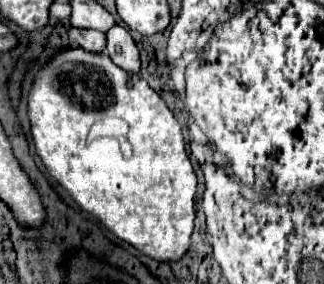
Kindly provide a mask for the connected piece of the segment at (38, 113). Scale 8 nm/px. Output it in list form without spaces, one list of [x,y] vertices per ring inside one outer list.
[[[68,48],[58,52],[54,60],[38,72],[30,90],[28,118],[38,156],[84,212],[98,218],[118,238],[158,262],[176,262],[188,252],[196,216],[196,174],[184,148],[180,124],[146,80],[136,80],[136,76],[118,68],[106,54]]]

